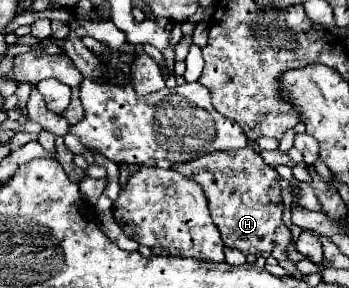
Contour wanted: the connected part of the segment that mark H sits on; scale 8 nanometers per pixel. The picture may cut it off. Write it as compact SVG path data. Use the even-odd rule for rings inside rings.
M249 147L237 151L213 151L195 161L179 163L177 171L195 179L203 187L211 219L219 227L221 239L227 247L239 249L245 255L277 253L277 261L289 271L295 271L295 263L285 259L285 245L291 241L291 229L281 219L283 203L275 205L267 195L267 189L277 183L279 175L261 159L259 153Z

